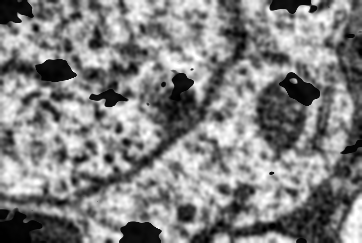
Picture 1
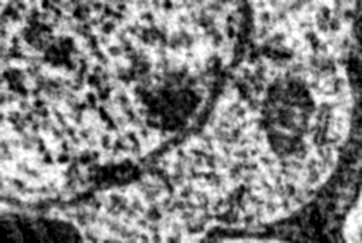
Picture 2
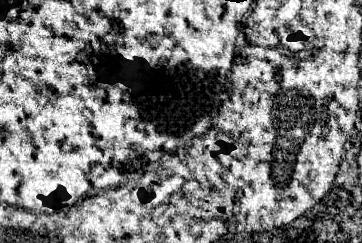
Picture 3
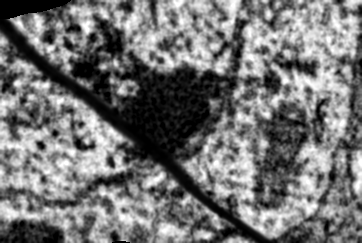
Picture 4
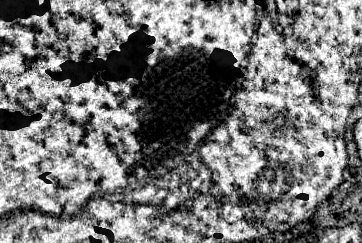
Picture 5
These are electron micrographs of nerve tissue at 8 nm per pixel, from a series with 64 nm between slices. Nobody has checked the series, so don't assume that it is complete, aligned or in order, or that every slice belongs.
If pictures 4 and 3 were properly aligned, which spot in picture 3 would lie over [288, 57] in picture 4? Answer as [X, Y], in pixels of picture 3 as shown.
[295, 47]

